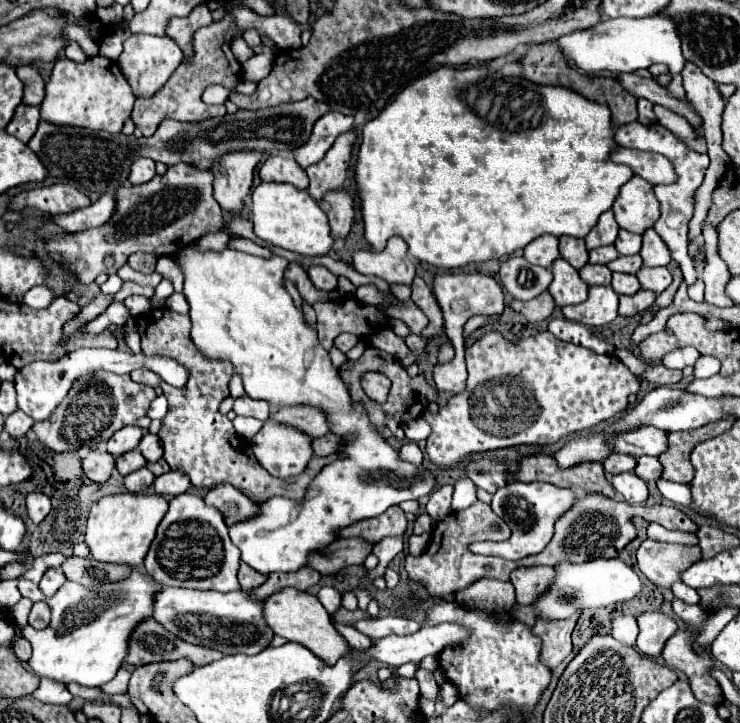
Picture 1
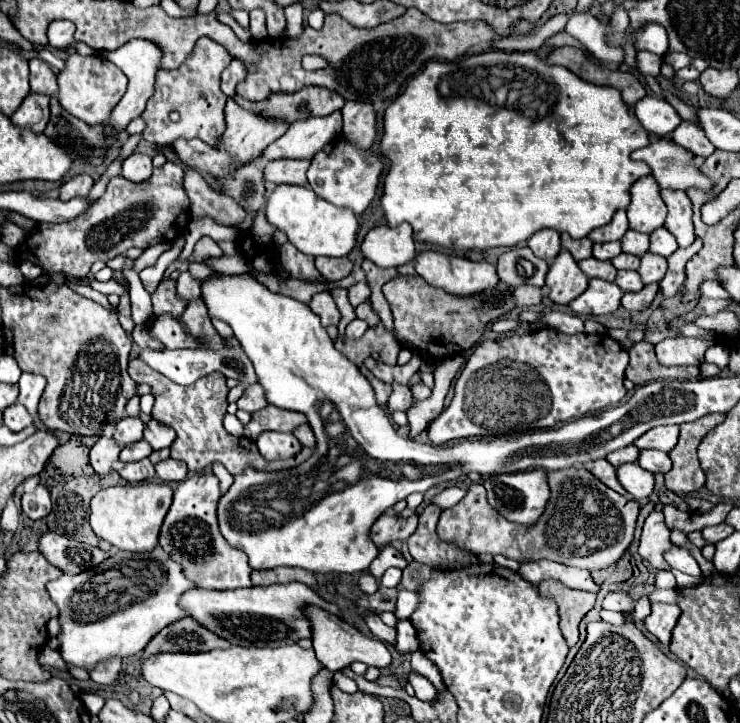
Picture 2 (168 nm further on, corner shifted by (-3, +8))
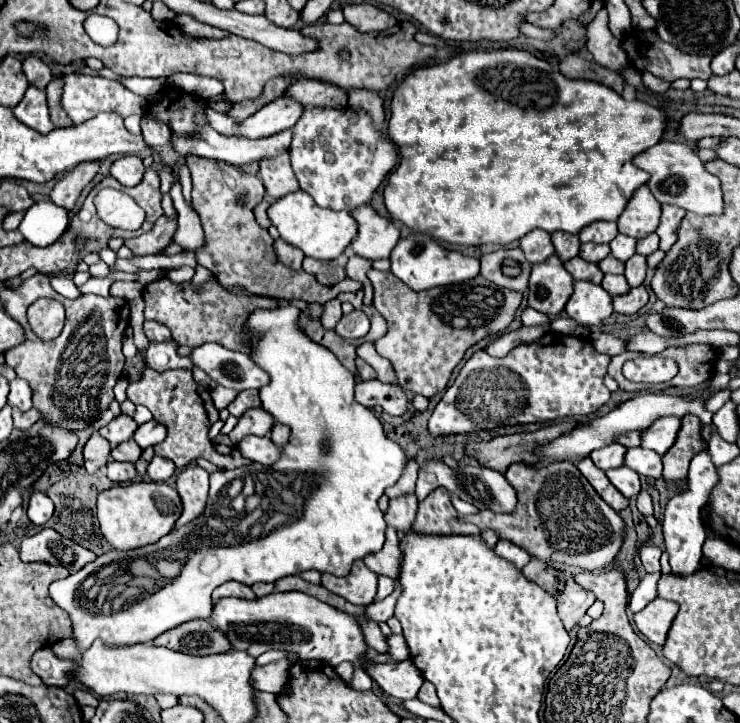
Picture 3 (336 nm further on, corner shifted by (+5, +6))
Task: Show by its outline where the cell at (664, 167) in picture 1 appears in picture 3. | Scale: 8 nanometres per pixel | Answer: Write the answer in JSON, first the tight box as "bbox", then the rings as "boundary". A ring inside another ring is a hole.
{"bbox":[633,140,723,216],"boundary":[[[663,140],[653,148],[645,150],[643,154],[635,156],[633,164],[651,174],[651,180],[647,182],[647,186],[661,204],[675,204],[701,216],[723,214],[723,196],[721,196],[719,178],[705,170],[703,162],[689,146]]]}

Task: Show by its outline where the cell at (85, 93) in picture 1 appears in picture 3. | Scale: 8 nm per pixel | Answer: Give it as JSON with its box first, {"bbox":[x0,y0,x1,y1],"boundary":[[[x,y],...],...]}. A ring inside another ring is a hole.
{"bbox":[63,74,147,124],"boundary":[[[69,74],[63,76],[65,86],[63,86],[63,110],[67,116],[73,120],[73,124],[81,124],[85,120],[95,118],[99,112],[115,112],[121,118],[127,118],[131,114],[145,114],[147,112],[147,98],[133,94],[131,90],[123,88],[119,82],[103,78],[103,76],[89,76],[89,74]]]}

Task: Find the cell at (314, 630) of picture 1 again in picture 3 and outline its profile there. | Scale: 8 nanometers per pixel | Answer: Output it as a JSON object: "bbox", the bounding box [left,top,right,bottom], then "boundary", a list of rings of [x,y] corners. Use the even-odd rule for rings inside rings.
{"bbox":[367,660,423,700],"boundary":[[[411,660],[391,664],[367,664],[369,676],[389,694],[401,700],[417,698],[423,684],[423,674],[411,664]]]}

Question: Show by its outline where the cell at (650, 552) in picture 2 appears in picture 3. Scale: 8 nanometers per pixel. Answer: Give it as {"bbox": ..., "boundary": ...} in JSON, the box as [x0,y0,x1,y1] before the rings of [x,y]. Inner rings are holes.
{"bbox":[637,490,653,516],"boundary":[[[641,490],[641,492],[637,494],[637,508],[639,508],[639,512],[643,512],[643,516],[649,516],[649,514],[653,514],[651,496],[649,496],[645,490]]]}

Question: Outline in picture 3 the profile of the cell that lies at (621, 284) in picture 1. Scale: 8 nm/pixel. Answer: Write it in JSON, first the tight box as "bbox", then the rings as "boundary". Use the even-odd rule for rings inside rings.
{"bbox":[601,274,629,296],"boundary":[[[605,274],[603,282],[601,282],[601,288],[605,288],[611,296],[629,292],[629,284],[627,284],[625,276],[617,276],[617,274]]]}

